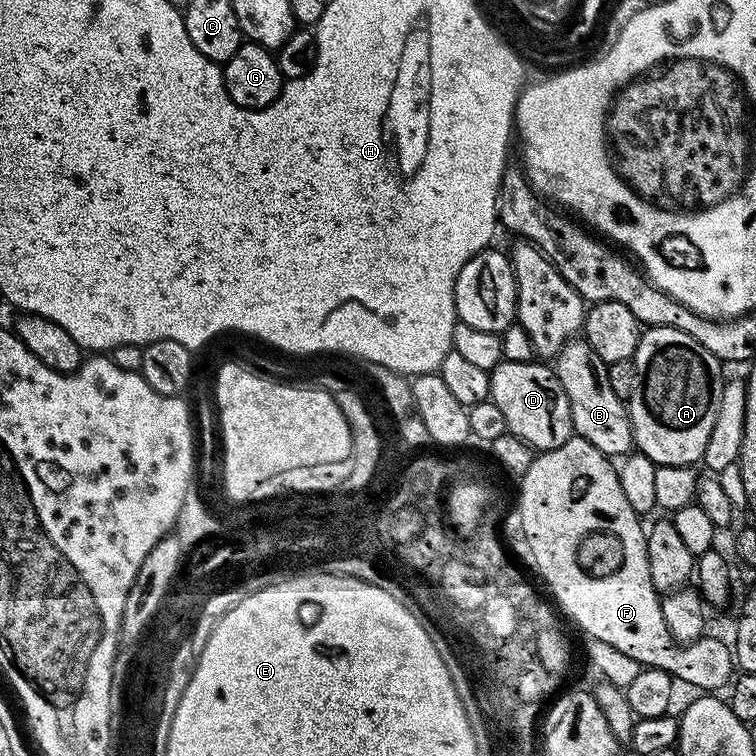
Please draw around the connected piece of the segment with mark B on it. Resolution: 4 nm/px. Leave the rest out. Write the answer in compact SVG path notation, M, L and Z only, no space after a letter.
M583 338L568 340L566 346L554 358L554 371L562 390L566 390L566 402L570 402L572 431L590 446L609 458L623 458L633 451L632 423L628 417L628 405L610 387L610 374L606 362L598 358Z

